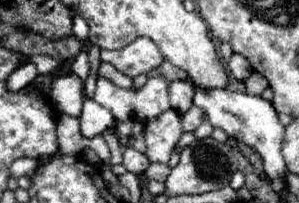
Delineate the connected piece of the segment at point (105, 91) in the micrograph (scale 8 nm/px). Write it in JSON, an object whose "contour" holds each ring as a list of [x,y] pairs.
{"contour":[[[153,76],[145,82],[145,86],[135,90],[123,90],[113,86],[109,80],[99,78],[95,98],[99,104],[111,110],[111,114],[123,120],[137,120],[147,124],[157,118],[163,110],[169,110],[169,82],[161,76]]]}

